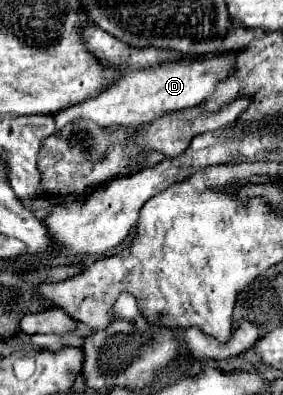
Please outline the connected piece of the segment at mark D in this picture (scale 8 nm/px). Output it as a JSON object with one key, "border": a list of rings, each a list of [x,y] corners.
{"border":[[[226,51],[200,61],[174,61],[174,63],[168,61],[156,67],[130,71],[122,79],[118,79],[112,87],[108,87],[108,91],[102,91],[98,97],[54,113],[52,117],[54,117],[56,129],[62,129],[68,123],[74,123],[78,119],[88,119],[100,127],[140,125],[140,123],[150,123],[168,111],[200,105],[216,91],[216,87],[224,79],[230,77],[236,55],[238,51]]]}

